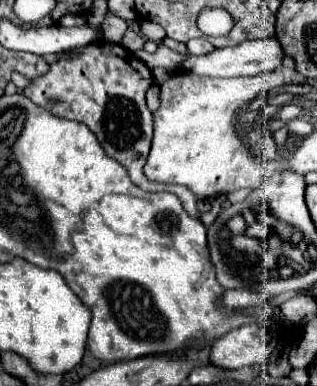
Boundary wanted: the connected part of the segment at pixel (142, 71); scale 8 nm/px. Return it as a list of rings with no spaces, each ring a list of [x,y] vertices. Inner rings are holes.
[[[105,39],[75,49],[73,53],[75,57],[61,59],[51,65],[49,73],[31,79],[31,85],[23,91],[25,97],[43,105],[57,117],[85,123],[99,139],[105,153],[127,167],[129,177],[137,187],[153,193],[155,191],[175,193],[181,199],[187,213],[197,217],[199,215],[197,197],[187,187],[151,183],[143,175],[143,165],[147,161],[153,137],[153,117],[145,105],[145,93],[153,81],[149,67],[143,65],[143,61],[133,55],[133,51],[117,43],[109,43]],[[51,97],[55,97],[59,103],[51,103]]]

